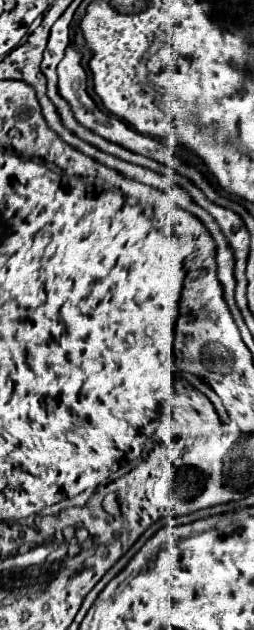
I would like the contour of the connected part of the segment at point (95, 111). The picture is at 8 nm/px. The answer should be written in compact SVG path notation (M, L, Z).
M69 46L67 52L65 52L65 58L63 58L63 60L59 62L59 66L57 66L57 76L59 76L57 88L59 88L61 98L71 106L71 112L73 112L75 120L77 120L83 128L91 130L93 134L97 134L97 136L101 136L101 138L105 138L105 140L109 140L109 142L113 142L113 144L119 144L119 146L123 146L123 148L127 148L127 150L131 150L131 152L135 152L135 154L153 158L153 160L157 160L157 162L161 162L161 164L165 164L165 166L169 166L169 168L173 170L173 156L169 156L169 154L165 154L163 150L159 150L159 148L155 146L155 140L153 140L153 138L143 136L143 134L131 130L125 122L117 120L117 118L111 116L111 114L101 112L101 110L95 106L95 102L91 100L91 96L89 96L87 90L85 90L85 88L87 88L87 74L85 74L85 70L81 68L79 60L81 60L81 56L77 54L77 50L75 50L73 46Z

